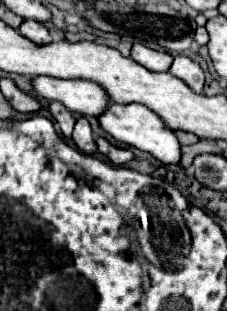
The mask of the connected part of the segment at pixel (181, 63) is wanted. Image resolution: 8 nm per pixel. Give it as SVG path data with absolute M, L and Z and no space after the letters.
M177 55L173 59L173 65L171 65L169 73L175 75L175 77L179 77L181 81L185 81L195 93L203 91L205 75L203 75L203 69L199 67L199 63L195 63L193 59L189 59L185 55Z

